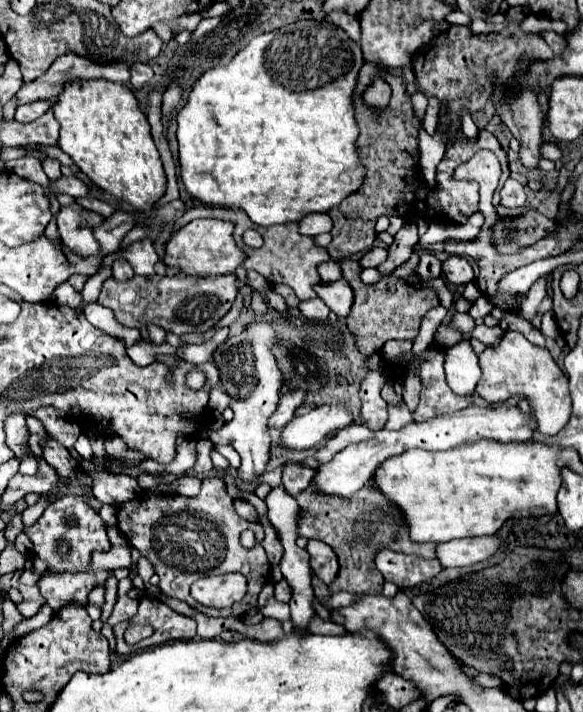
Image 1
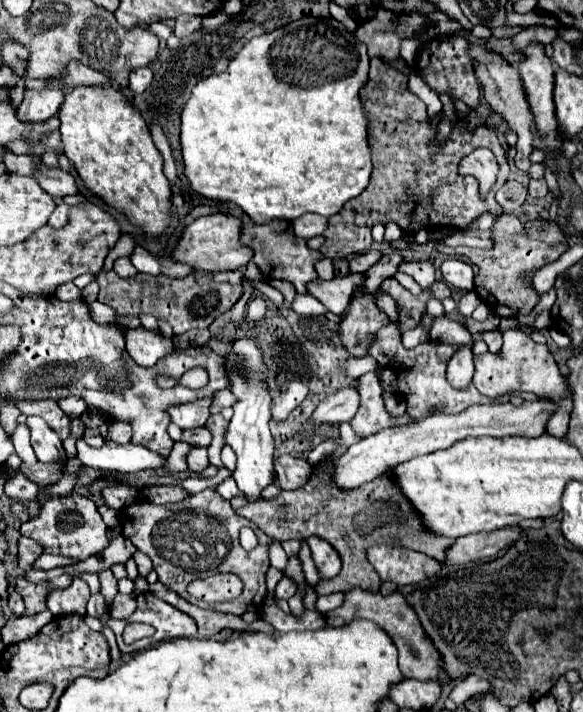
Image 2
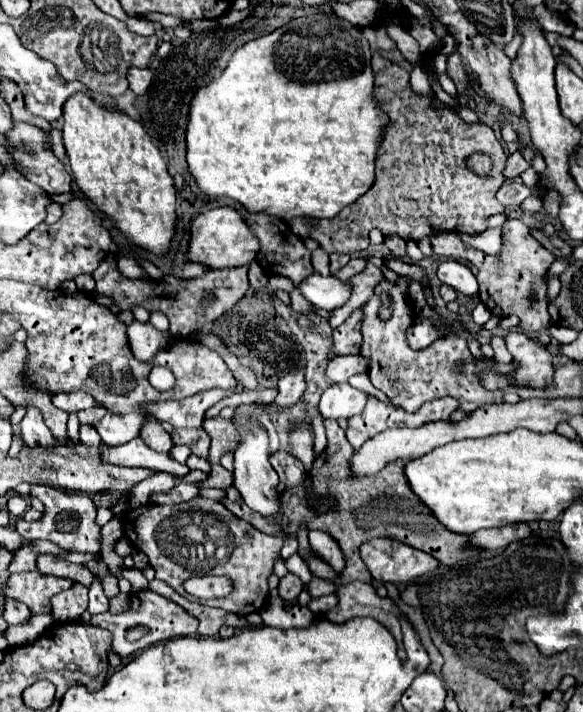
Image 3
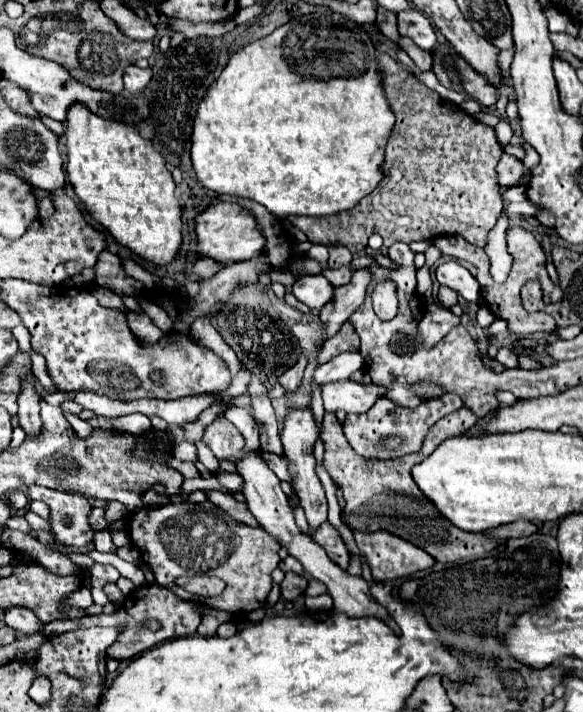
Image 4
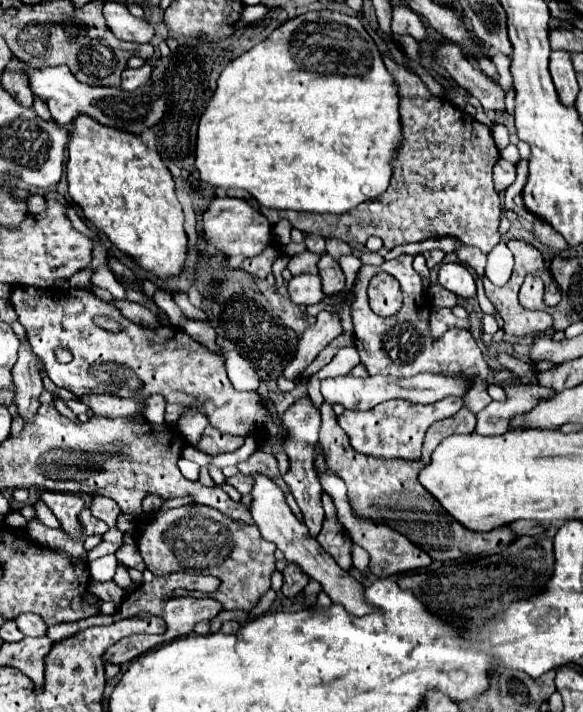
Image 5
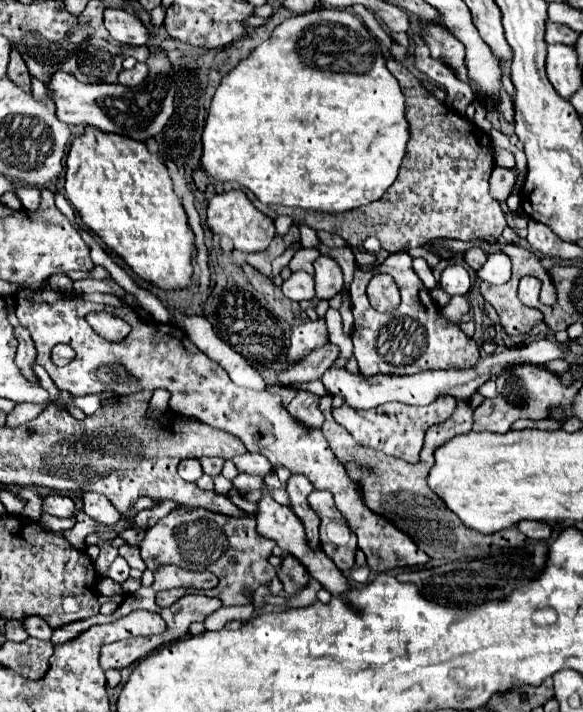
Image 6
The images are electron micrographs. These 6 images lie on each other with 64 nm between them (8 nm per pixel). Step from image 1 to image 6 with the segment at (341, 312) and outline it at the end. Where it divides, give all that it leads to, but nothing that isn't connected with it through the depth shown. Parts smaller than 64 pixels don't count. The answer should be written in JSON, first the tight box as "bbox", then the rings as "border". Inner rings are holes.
{"bbox":[282,272,316,302],"border":[[[294,272],[284,284],[282,284],[284,296],[290,300],[302,302],[302,300],[314,300],[316,288],[314,288],[314,276],[308,272]]]}

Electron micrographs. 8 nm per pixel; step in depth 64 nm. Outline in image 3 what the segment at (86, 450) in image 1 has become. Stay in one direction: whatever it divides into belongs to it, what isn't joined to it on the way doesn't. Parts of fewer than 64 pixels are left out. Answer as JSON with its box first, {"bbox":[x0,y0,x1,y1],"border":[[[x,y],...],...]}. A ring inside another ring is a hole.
{"bbox":[100,438,188,476],"border":[[[134,438],[122,446],[104,446],[100,452],[100,460],[104,464],[122,466],[122,468],[148,468],[152,472],[164,470],[178,476],[188,474],[188,466],[176,462],[168,454],[158,454],[150,450],[140,438]]]}

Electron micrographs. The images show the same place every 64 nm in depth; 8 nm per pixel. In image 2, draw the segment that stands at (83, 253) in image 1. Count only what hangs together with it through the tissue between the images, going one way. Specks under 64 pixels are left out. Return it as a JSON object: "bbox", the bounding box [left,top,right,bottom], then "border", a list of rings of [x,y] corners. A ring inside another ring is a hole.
{"bbox":[48,202,70,228],"border":[[[58,202],[58,206],[56,206],[56,210],[52,212],[48,224],[50,224],[52,228],[64,228],[64,226],[68,224],[68,220],[70,220],[68,214],[70,214],[70,206],[68,206],[66,202]]]}

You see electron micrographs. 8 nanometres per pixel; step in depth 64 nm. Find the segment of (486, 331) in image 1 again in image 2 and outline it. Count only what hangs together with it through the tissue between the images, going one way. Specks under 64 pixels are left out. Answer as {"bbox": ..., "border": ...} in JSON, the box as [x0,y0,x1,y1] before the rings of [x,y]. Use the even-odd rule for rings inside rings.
{"bbox":[482,330,502,352],"border":[[[492,330],[492,332],[482,332],[482,340],[488,344],[488,348],[492,352],[498,352],[502,348],[502,334],[498,330]]]}

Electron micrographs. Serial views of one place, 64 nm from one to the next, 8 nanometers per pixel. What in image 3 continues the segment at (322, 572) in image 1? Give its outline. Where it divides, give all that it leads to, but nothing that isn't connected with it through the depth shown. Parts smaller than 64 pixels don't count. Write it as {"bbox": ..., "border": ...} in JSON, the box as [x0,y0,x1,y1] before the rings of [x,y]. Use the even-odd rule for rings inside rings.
{"bbox":[308,530,344,574],"border":[[[316,530],[310,532],[308,538],[312,552],[320,556],[320,560],[324,560],[336,574],[340,574],[344,568],[344,558],[340,554],[340,546],[336,544],[336,540],[332,540],[326,532],[316,532]]]}

